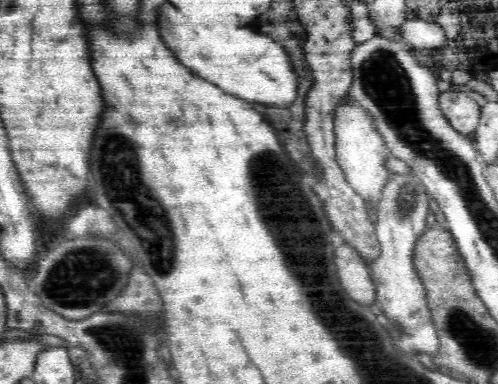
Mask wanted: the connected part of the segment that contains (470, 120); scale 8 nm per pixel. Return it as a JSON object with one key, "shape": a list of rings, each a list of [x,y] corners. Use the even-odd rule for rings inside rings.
{"shape":[[[452,87],[440,94],[439,108],[454,130],[462,136],[472,137],[482,110],[470,96]]]}

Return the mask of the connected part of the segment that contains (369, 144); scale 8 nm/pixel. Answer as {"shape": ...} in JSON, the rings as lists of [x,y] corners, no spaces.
{"shape":[[[346,98],[336,108],[335,153],[337,163],[344,171],[348,184],[365,200],[365,203],[376,204],[382,200],[382,188],[390,180],[393,172],[386,168],[386,158],[390,158],[390,149],[383,143],[383,137],[374,130],[374,119],[367,115],[355,102],[354,98]]]}

